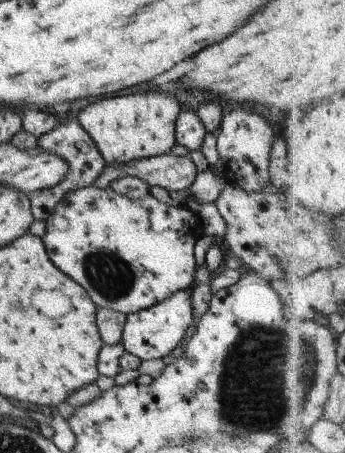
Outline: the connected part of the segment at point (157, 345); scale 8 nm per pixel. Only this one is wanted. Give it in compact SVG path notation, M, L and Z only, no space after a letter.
M190 288L171 293L160 303L125 315L120 343L125 351L137 355L141 361L161 359L183 338L185 329L191 324L192 302Z

